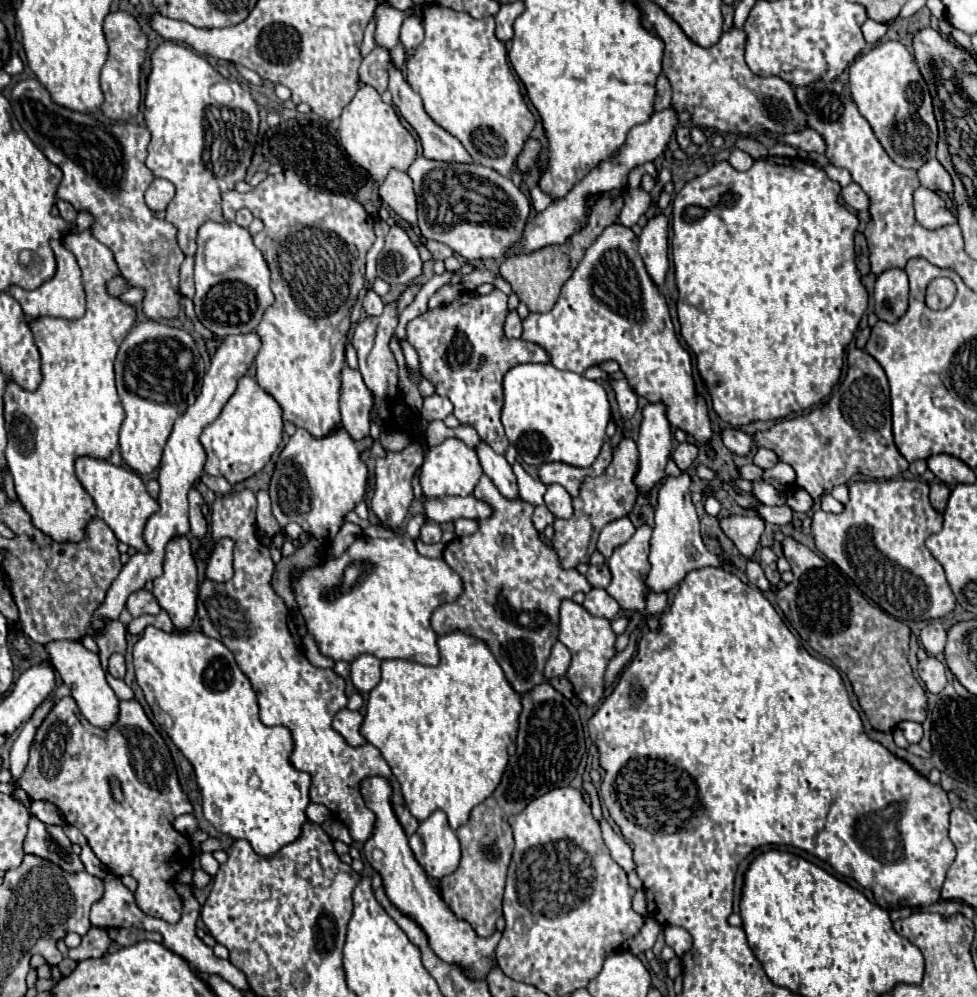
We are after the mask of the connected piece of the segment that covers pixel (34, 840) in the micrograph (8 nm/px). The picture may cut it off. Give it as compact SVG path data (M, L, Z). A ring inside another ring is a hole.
M30 818L24 852L50 860L66 872L82 872L84 864L80 856L72 856L72 844L60 826L46 826L38 818Z

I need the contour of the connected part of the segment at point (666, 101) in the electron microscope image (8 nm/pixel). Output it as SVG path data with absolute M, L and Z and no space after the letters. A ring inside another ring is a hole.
M664 74L658 76L658 82L656 82L656 110L664 110L672 104L672 88L670 88L670 82Z

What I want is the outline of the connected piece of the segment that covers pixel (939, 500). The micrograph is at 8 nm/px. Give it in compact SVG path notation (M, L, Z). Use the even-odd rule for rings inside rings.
M936 480L936 482L930 484L930 502L932 502L932 506L936 510L944 510L946 508L948 496L950 496L950 488L944 482Z

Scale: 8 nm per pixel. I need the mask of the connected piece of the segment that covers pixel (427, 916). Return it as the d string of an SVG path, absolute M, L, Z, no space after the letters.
M368 776L360 782L360 794L366 802L366 806L374 812L376 822L372 836L364 844L364 856L370 862L370 866L382 876L382 886L386 890L388 900L410 920L414 920L424 934L428 936L428 944L434 950L434 954L444 960L446 964L458 966L470 980L486 980L486 976L496 968L494 950L502 937L502 932L496 931L492 936L484 938L478 936L476 930L466 922L460 920L452 908L442 900L438 890L432 886L428 874L424 868L420 868L418 860L412 856L412 850L408 846L408 836L404 834L404 828L400 826L394 810L392 810L392 786L388 778L382 776Z

